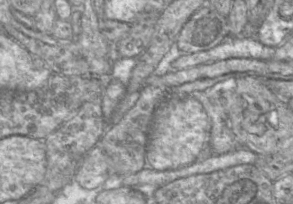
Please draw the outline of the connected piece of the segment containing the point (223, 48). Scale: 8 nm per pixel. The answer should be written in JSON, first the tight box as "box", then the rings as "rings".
{"box":[171,36,275,70],"rings":[[[229,36],[215,47],[194,53],[185,53],[171,64],[171,69],[182,70],[203,64],[211,64],[229,58],[272,60],[275,47],[266,46],[253,37]]]}

